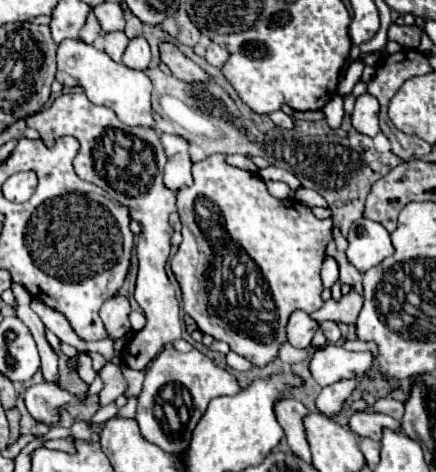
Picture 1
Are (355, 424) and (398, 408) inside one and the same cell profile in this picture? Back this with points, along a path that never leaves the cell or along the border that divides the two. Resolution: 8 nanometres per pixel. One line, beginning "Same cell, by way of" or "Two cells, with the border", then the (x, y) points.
Two cells, with the border (373, 410), (373, 412), (383, 413), (384, 415), (389, 415), (394, 419), (401, 420)

